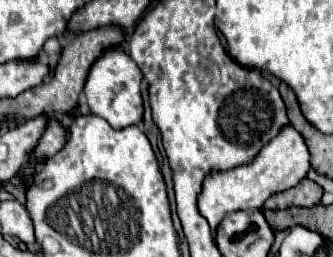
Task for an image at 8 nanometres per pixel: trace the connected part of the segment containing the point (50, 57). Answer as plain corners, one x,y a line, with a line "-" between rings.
51,37
47,43
45,43
45,49
43,49
43,61
49,65
49,69
51,69
51,73
53,73
53,69
55,69
55,65
59,63
59,59
61,59
61,43
59,43
59,39
57,37

